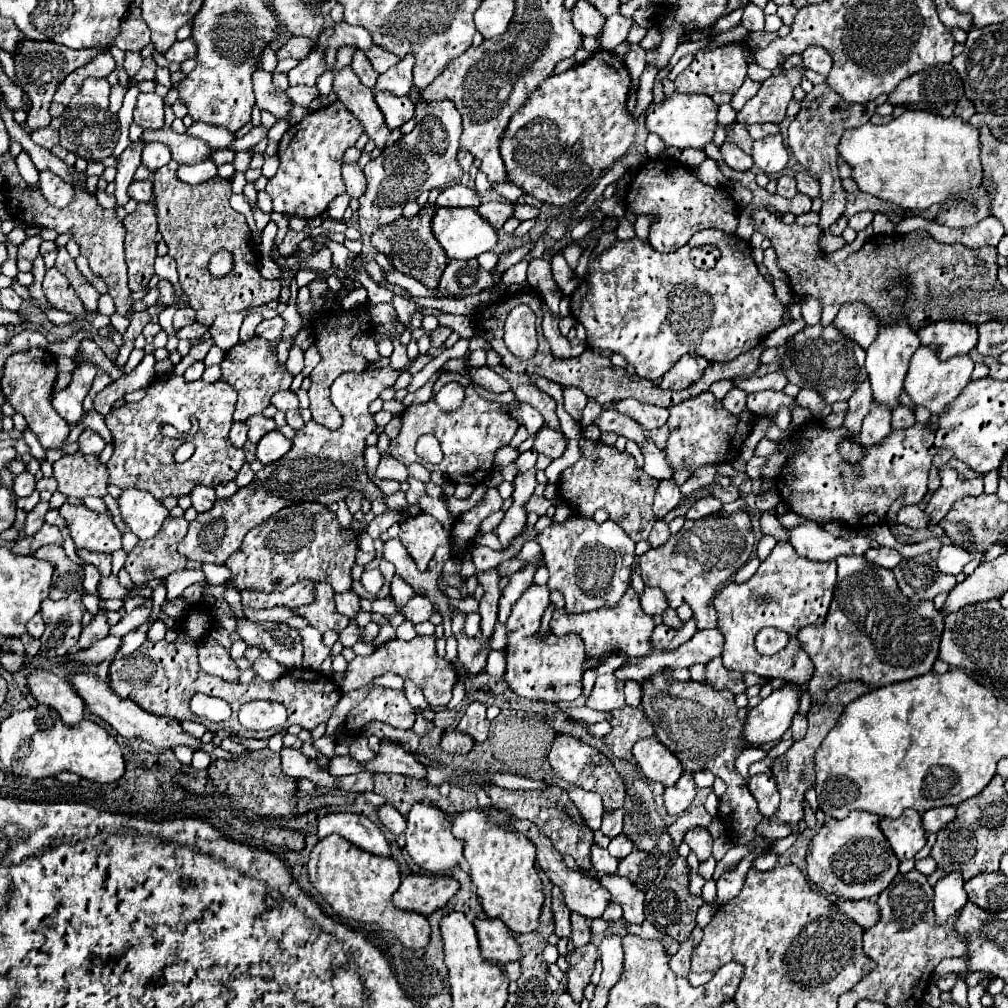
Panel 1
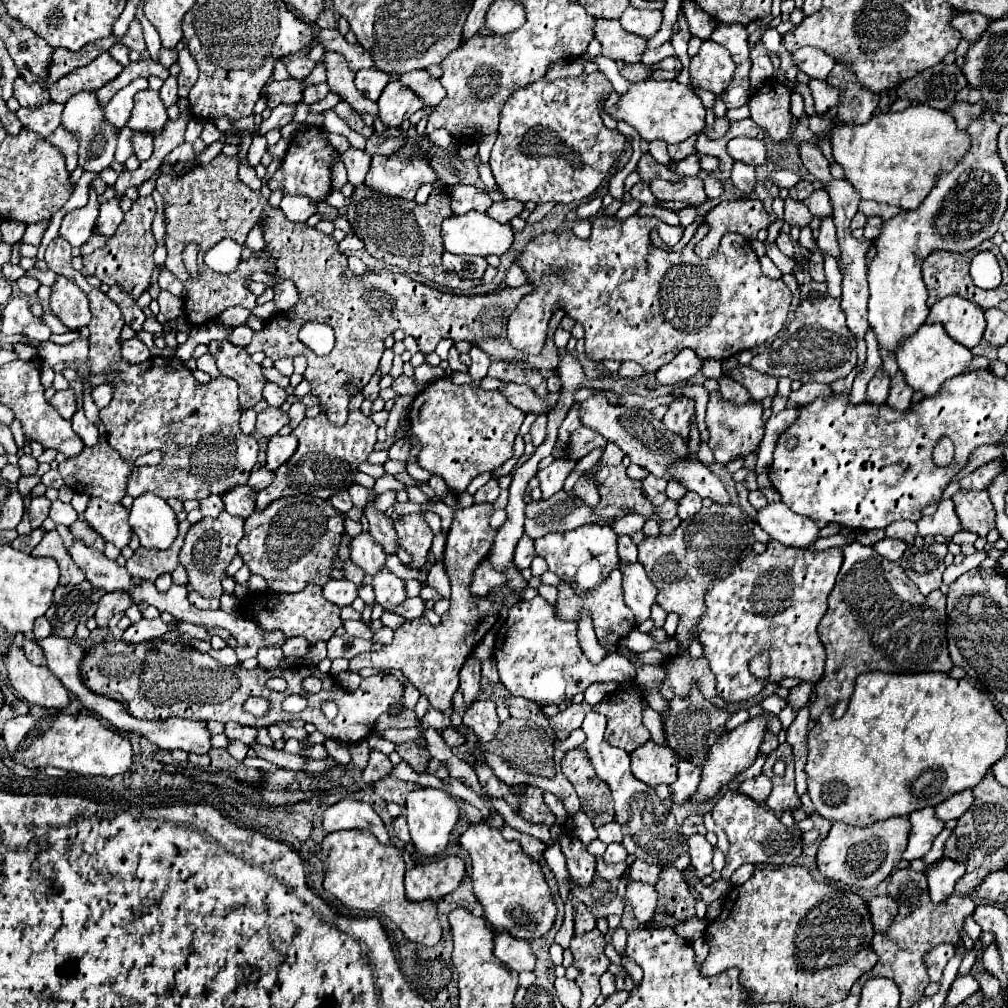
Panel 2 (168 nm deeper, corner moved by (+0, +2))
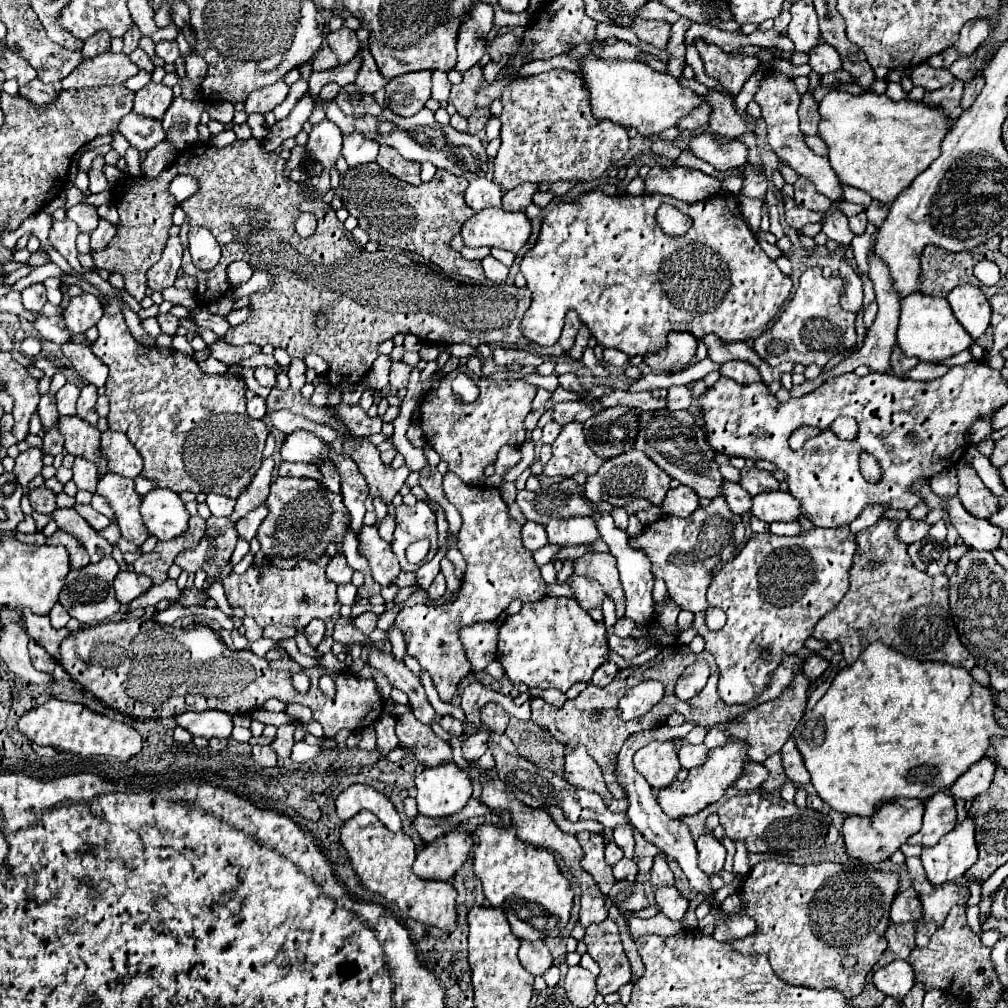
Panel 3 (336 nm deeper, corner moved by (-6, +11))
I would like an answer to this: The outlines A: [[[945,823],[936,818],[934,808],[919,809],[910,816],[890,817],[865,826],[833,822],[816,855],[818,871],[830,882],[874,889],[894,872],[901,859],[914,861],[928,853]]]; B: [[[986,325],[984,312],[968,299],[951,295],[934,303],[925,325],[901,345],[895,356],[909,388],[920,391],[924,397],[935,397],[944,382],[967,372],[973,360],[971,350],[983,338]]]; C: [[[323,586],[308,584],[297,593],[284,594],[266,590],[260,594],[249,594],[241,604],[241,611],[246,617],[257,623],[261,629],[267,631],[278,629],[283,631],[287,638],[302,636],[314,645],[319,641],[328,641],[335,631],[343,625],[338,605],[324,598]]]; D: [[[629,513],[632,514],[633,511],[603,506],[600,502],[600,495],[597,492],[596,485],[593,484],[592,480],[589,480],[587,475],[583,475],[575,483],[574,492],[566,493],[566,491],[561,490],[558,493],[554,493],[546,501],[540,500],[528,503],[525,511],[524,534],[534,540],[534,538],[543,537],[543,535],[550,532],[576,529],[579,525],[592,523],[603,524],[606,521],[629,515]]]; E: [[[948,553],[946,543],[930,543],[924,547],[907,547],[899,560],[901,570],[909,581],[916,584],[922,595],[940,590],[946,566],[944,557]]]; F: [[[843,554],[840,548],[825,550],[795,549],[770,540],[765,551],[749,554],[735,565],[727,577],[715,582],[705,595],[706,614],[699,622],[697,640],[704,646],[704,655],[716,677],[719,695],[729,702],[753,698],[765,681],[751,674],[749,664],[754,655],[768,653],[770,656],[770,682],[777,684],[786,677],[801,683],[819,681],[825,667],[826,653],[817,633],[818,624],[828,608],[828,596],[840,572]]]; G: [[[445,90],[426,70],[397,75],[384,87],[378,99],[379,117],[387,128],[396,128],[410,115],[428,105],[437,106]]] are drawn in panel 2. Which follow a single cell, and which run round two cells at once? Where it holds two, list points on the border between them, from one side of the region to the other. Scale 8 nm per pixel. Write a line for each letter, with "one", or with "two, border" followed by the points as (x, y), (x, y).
A: two, border (907, 816), (909, 830), (906, 848), (902, 854), (903, 858)
B: two, border (925, 324), (938, 322), (954, 340), (971, 349)
C: one
D: two, border (574, 491), (590, 508), (600, 504)
E: one
F: one
G: two, border (395, 77), (409, 88), (425, 106)

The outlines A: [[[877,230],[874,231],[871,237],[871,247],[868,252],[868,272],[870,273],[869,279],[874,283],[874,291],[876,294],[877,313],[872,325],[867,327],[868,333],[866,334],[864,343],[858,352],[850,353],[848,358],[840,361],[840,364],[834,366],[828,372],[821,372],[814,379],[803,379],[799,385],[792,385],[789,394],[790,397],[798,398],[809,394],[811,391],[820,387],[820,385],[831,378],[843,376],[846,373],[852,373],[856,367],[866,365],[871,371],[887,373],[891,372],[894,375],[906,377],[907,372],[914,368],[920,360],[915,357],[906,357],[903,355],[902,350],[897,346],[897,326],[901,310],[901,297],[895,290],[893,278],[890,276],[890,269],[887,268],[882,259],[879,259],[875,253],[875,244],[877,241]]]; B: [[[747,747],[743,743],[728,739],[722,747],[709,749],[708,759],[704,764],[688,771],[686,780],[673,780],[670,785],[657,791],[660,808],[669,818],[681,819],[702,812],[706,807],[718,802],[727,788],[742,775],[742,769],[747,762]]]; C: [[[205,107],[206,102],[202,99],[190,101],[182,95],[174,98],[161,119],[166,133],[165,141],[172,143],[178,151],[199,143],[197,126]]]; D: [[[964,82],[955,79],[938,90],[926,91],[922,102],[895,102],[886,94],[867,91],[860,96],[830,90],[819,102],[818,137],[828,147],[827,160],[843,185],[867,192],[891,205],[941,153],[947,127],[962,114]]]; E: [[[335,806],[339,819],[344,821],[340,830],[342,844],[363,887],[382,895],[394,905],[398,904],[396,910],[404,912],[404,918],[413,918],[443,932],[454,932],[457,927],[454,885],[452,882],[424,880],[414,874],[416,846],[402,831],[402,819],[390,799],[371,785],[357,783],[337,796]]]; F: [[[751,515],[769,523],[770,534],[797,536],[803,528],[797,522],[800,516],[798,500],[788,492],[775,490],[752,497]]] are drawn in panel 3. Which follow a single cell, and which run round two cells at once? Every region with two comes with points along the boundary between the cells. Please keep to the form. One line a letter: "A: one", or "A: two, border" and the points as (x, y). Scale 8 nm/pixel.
A: two, border (896, 345), (891, 350), (889, 356), (890, 371)
B: one
C: one
D: two, border (920, 102), (931, 108), (938, 107), (951, 120)
E: two, border (344, 821), (358, 811), (366, 809), (371, 811), (388, 829), (392, 831), (401, 830)
F: two, border (796, 520), (771, 521), (769, 523)

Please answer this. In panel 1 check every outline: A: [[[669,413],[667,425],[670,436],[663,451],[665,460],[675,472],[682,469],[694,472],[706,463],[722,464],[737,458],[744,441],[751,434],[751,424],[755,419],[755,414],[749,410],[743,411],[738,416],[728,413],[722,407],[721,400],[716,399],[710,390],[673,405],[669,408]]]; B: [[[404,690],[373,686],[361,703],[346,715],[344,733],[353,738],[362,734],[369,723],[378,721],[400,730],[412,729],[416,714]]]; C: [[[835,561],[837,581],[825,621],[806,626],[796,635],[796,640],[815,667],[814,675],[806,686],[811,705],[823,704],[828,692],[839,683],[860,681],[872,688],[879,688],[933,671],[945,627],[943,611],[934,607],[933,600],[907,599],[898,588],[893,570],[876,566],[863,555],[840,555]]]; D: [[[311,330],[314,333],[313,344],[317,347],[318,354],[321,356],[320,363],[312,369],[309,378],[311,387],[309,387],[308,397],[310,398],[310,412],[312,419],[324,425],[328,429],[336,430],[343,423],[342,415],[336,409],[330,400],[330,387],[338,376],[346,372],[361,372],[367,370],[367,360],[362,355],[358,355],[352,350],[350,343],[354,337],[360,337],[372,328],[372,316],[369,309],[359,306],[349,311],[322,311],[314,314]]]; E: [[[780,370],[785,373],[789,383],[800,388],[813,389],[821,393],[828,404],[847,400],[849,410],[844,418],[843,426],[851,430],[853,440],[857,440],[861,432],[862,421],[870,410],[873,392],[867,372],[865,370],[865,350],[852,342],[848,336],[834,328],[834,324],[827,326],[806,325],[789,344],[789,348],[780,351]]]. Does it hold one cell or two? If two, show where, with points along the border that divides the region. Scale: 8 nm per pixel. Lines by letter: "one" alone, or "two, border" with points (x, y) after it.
A: one
B: one
C: one
D: one
E: two, border (867, 378), (855, 388), (846, 399)

